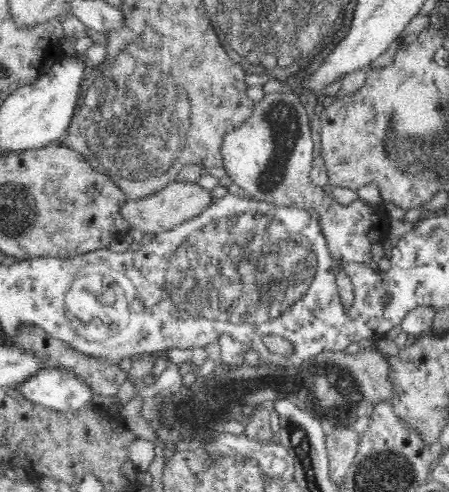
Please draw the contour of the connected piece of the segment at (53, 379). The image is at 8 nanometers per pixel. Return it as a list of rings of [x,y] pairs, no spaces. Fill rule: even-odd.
[[[41,369],[12,389],[27,401],[55,411],[78,410],[92,403],[93,396],[88,386],[62,370]]]

